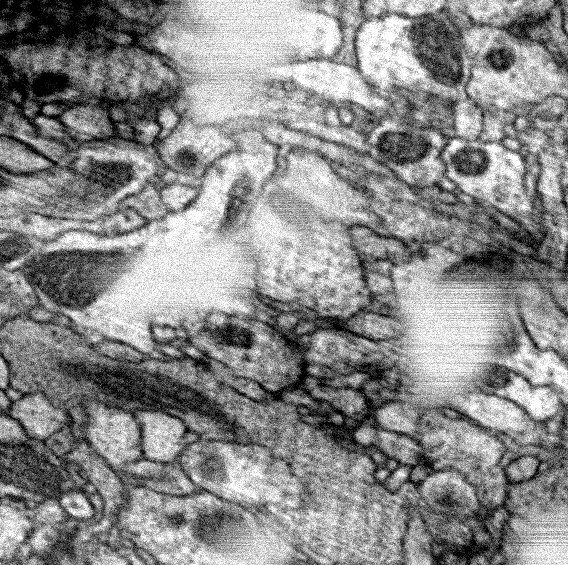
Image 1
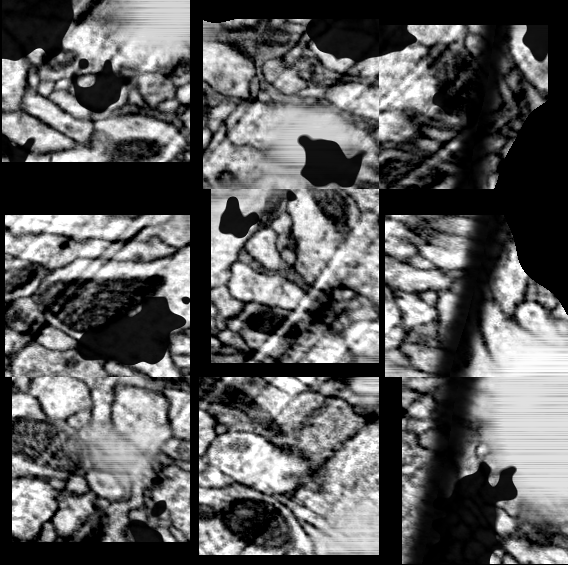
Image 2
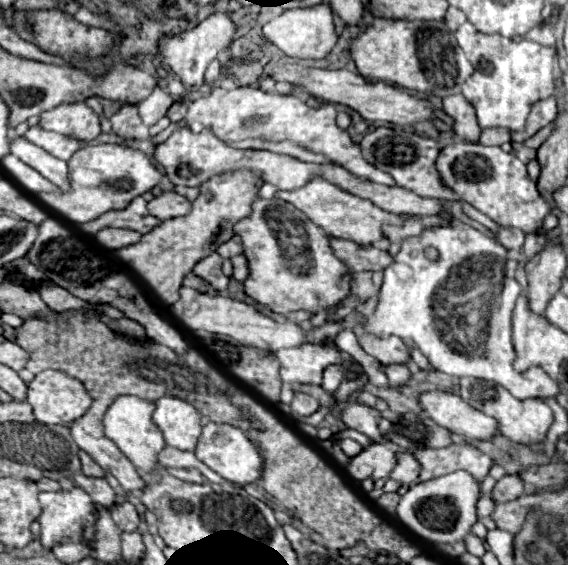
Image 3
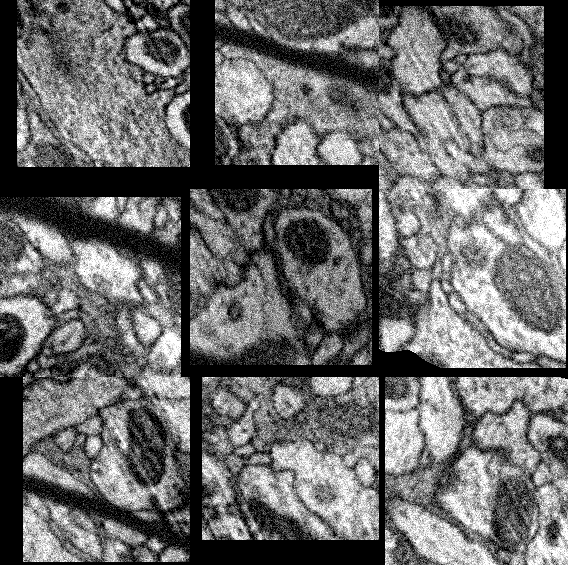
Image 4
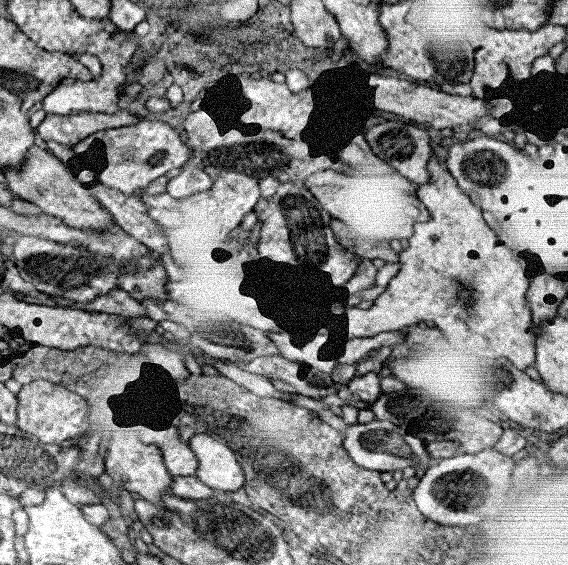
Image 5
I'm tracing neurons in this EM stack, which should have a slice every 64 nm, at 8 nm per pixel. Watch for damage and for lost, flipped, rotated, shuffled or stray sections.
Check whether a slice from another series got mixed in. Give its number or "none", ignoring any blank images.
none

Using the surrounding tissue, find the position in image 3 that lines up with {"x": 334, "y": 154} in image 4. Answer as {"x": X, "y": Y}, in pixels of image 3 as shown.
{"x": 170, "y": 419}

